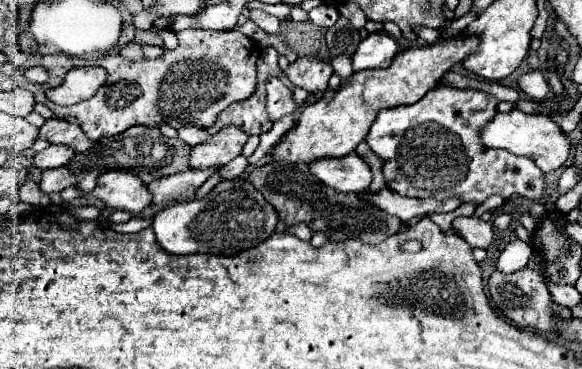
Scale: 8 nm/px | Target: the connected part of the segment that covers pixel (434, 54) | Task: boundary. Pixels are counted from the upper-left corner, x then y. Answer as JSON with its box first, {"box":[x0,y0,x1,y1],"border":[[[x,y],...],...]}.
{"box":[272,37,476,163],"border":[[[454,37],[448,41],[438,41],[434,45],[410,47],[400,51],[390,67],[386,69],[366,69],[352,73],[348,77],[348,85],[340,85],[330,97],[328,91],[322,99],[308,105],[298,123],[272,147],[272,157],[276,161],[290,163],[314,163],[324,157],[346,157],[356,145],[366,139],[370,125],[374,123],[380,109],[392,109],[400,105],[412,105],[420,97],[424,97],[432,87],[436,87],[442,75],[468,55],[476,51],[476,39]]]}

